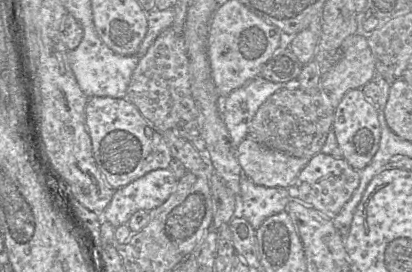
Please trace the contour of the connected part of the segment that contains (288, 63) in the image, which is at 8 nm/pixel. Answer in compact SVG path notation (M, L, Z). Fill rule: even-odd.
M278 49L261 67L259 76L275 83L296 80L303 64L290 49Z

